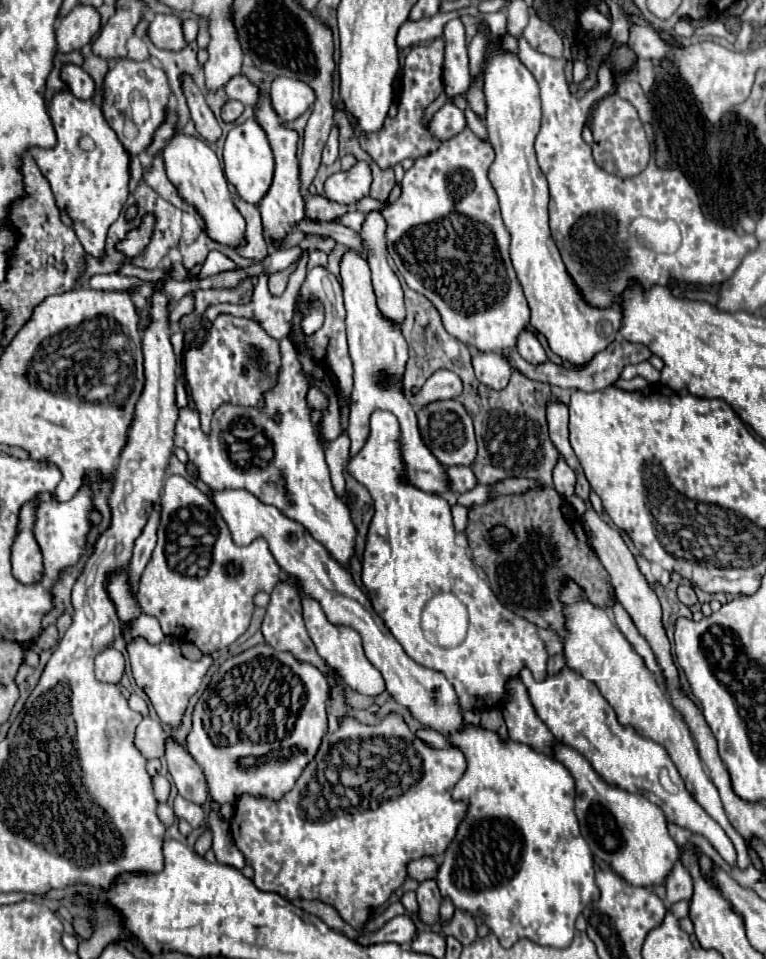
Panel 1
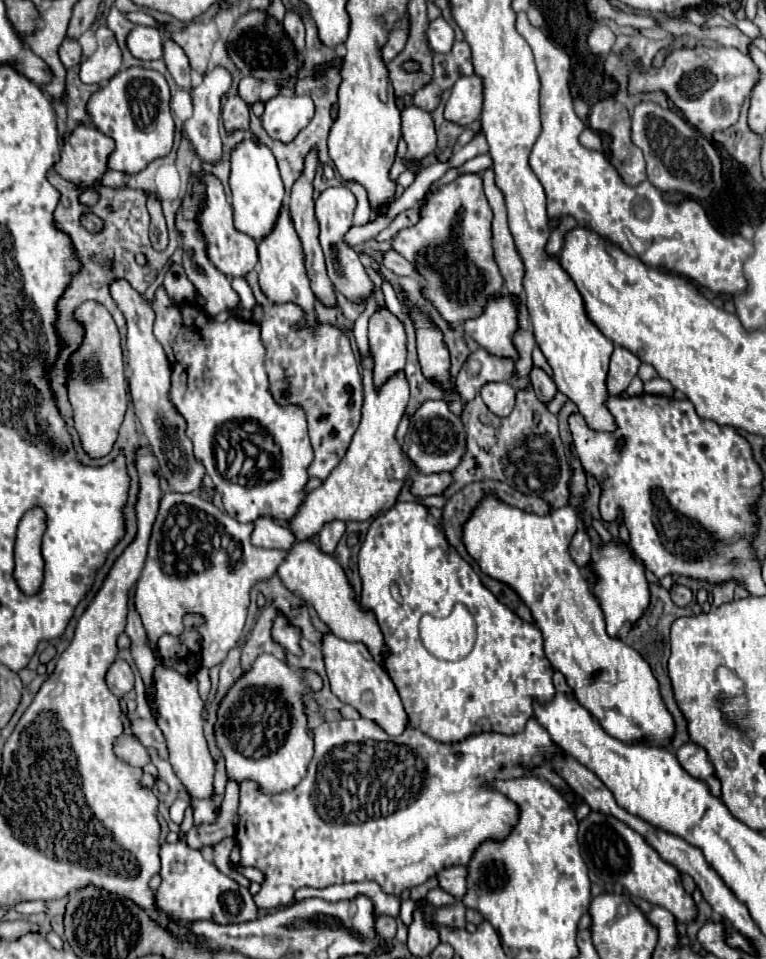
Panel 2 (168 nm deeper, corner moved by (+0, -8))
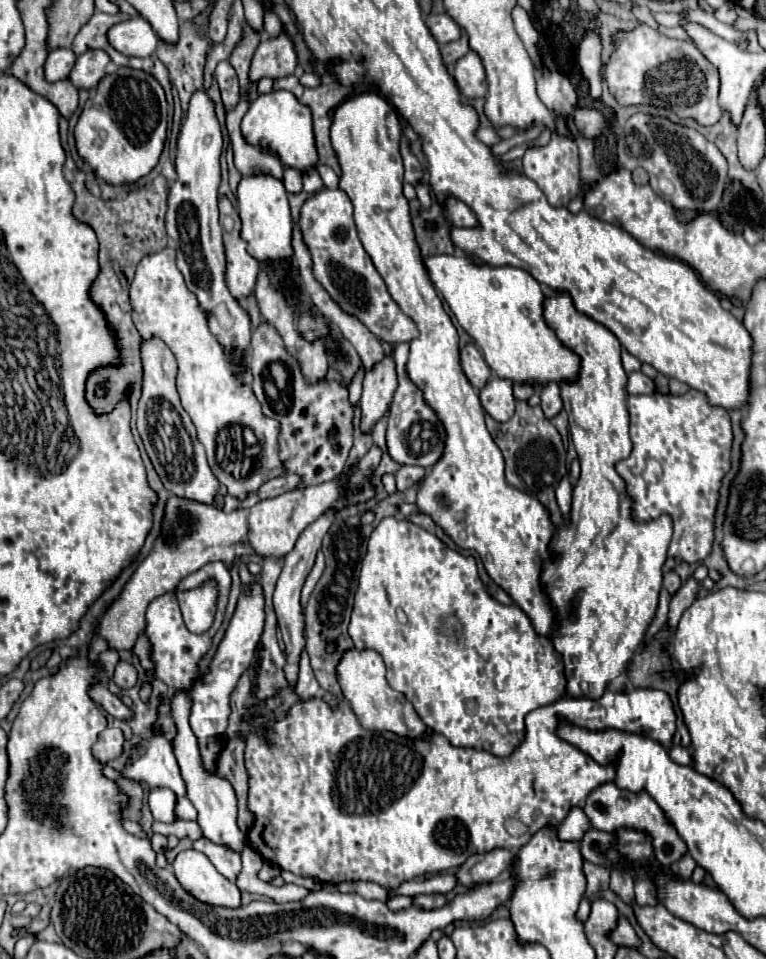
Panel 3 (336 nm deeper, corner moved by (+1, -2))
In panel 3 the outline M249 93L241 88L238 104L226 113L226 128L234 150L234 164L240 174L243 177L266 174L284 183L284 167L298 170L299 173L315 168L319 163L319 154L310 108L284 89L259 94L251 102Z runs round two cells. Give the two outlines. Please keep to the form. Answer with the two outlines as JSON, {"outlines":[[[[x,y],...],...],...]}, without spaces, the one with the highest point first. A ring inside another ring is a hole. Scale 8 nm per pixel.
{"outlines":[[[[241,88],[238,104],[226,113],[226,128],[234,150],[234,164],[243,177],[266,174],[284,183],[285,171],[278,158],[265,150],[247,145],[242,137],[241,120],[250,107],[249,93],[250,91]]],[[[279,89],[257,95],[249,106],[241,120],[241,134],[247,145],[275,155],[283,167],[298,170],[299,173],[308,172],[317,166],[319,154],[313,118],[310,108],[302,100],[288,90]]]]}

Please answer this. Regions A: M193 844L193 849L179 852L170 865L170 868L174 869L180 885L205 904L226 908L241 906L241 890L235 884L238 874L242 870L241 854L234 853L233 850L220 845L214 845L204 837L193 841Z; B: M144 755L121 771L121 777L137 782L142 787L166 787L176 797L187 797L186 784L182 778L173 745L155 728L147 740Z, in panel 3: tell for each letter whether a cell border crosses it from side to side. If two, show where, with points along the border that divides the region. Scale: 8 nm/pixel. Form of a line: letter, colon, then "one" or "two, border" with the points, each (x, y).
A: two, border (192, 849), (200, 851), (224, 876), (234, 883)
B: one

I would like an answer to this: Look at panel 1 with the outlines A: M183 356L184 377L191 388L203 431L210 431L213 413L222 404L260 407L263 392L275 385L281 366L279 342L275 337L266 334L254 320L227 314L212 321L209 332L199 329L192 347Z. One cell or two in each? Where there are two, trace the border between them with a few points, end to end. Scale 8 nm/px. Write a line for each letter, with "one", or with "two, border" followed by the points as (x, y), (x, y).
A: one

